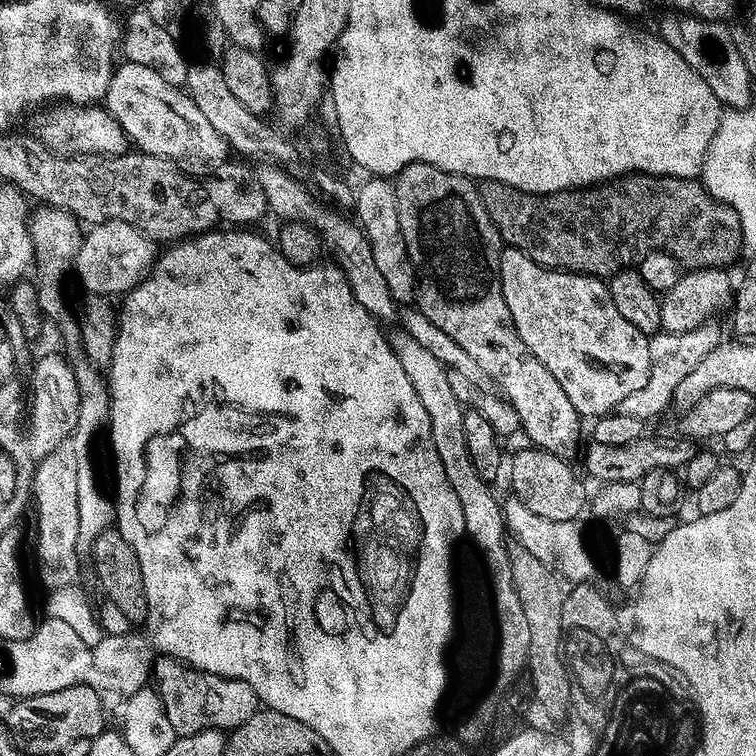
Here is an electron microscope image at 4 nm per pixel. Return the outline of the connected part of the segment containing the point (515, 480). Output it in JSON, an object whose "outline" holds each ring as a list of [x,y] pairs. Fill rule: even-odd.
{"outline":[[[535,446],[511,453],[512,489],[511,491],[534,514],[551,520],[576,520],[580,507],[585,507],[586,492],[580,489],[580,480],[569,461],[558,458],[546,450]]]}

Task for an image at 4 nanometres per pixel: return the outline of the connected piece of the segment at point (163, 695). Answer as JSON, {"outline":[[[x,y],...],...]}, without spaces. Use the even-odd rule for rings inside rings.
{"outline":[[[160,656],[154,664],[154,688],[164,704],[165,718],[173,726],[177,736],[189,736],[205,732],[207,728],[228,730],[246,722],[261,707],[256,692],[246,682],[231,680],[218,674],[200,672],[172,659]]]}

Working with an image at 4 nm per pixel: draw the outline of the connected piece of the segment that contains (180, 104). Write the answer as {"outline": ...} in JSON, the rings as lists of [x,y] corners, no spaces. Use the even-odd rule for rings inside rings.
{"outline":[[[127,62],[121,65],[112,73],[106,107],[139,151],[177,162],[184,162],[184,159],[220,162],[229,155],[230,149],[222,134],[210,126],[206,114],[198,110],[183,87],[168,84],[166,78],[150,70],[150,66]]]}

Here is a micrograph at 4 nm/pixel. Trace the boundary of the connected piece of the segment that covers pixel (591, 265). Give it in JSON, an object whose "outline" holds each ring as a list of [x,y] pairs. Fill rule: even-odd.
{"outline":[[[629,174],[615,180],[609,180],[599,186],[591,188],[571,188],[568,192],[551,192],[545,196],[539,196],[537,192],[523,192],[514,186],[506,186],[497,180],[479,181],[480,201],[485,210],[490,214],[494,226],[500,232],[500,239],[509,248],[517,248],[526,253],[534,262],[538,262],[544,268],[555,268],[561,272],[578,272],[581,276],[594,276],[597,278],[611,278],[614,273],[621,272],[623,268],[635,265],[641,256],[648,252],[665,252],[678,261],[681,266],[688,270],[697,268],[723,268],[727,269],[739,258],[744,248],[744,239],[740,229],[740,219],[736,211],[725,204],[723,200],[717,200],[708,193],[707,188],[699,179],[678,178],[677,176],[646,176],[643,174]]]}

